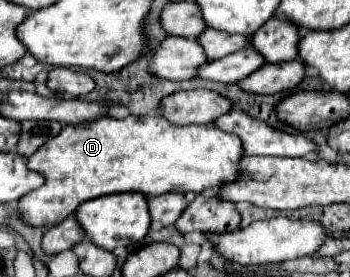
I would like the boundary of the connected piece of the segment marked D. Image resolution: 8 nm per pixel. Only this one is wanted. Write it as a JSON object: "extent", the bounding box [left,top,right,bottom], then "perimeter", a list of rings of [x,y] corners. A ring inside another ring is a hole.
{"extent":[19,117,243,225],"perimeter":[[[125,117],[125,119],[95,119],[95,123],[67,125],[57,137],[51,137],[35,155],[27,159],[29,169],[39,171],[45,177],[45,185],[19,199],[23,221],[39,225],[55,225],[77,211],[77,207],[89,199],[97,199],[111,193],[139,191],[147,197],[163,193],[201,193],[205,189],[223,187],[239,177],[239,163],[243,159],[241,139],[237,135],[219,131],[215,125],[173,125],[165,117]]]}

